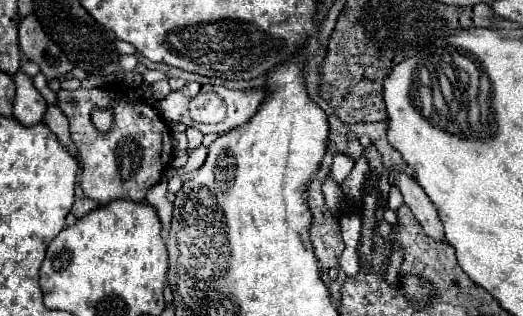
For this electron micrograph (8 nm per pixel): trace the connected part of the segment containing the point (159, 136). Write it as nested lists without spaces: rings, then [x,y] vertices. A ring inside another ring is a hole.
[[[78,88],[74,92],[60,90],[58,92],[58,106],[70,120],[70,134],[74,144],[78,146],[82,158],[82,176],[80,188],[100,206],[112,200],[132,200],[144,202],[148,188],[162,180],[162,172],[168,168],[172,160],[172,142],[170,130],[162,122],[160,114],[148,106],[142,98],[138,98],[132,90],[84,90]],[[96,106],[110,108],[114,112],[114,124],[106,134],[102,134],[92,122],[90,112]]]

